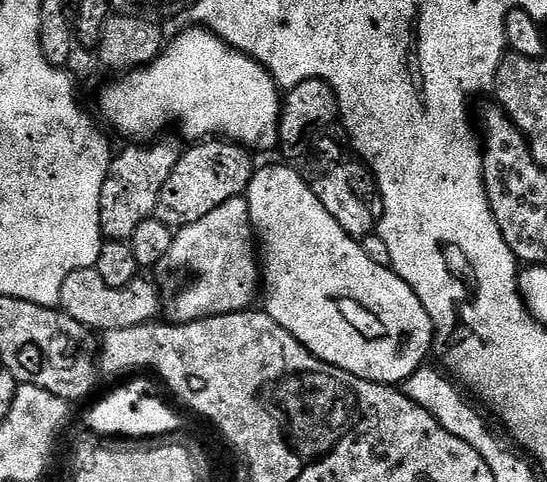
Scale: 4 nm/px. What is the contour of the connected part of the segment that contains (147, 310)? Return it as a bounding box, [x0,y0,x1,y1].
[58,269,159,332]

